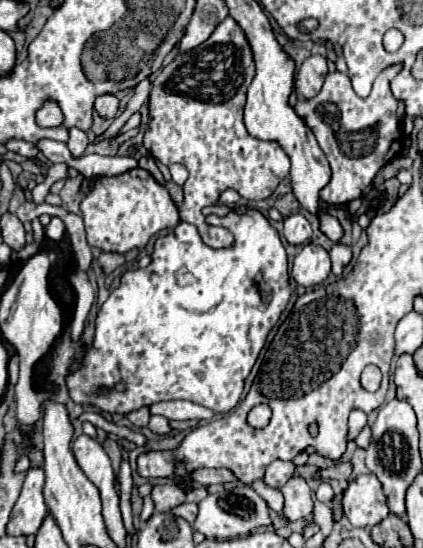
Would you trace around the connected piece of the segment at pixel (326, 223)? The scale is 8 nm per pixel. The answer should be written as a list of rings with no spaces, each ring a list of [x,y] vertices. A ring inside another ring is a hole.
[[[324,214],[320,222],[322,222],[322,232],[324,232],[330,240],[338,242],[338,240],[342,238],[342,226],[340,226],[340,222],[338,222],[336,218],[332,218],[332,216]]]

